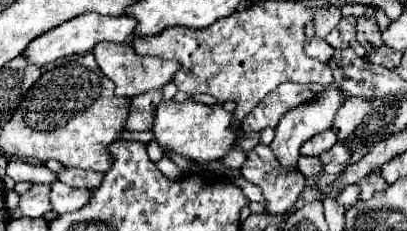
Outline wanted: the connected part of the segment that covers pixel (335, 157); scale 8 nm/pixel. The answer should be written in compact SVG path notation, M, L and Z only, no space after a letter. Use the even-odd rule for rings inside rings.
M337 143L335 147L331 147L331 151L323 153L319 159L321 159L321 163L323 163L323 165L327 165L327 163L339 163L339 165L347 165L349 155L351 155L351 153L349 153L349 149Z

